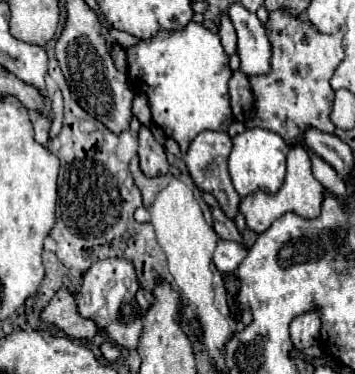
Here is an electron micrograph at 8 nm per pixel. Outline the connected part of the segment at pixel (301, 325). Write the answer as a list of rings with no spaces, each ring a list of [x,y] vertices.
[[[308,312],[302,314],[298,318],[294,318],[294,322],[290,324],[290,338],[296,350],[306,350],[312,344],[316,344],[320,334],[320,318],[318,312]]]

